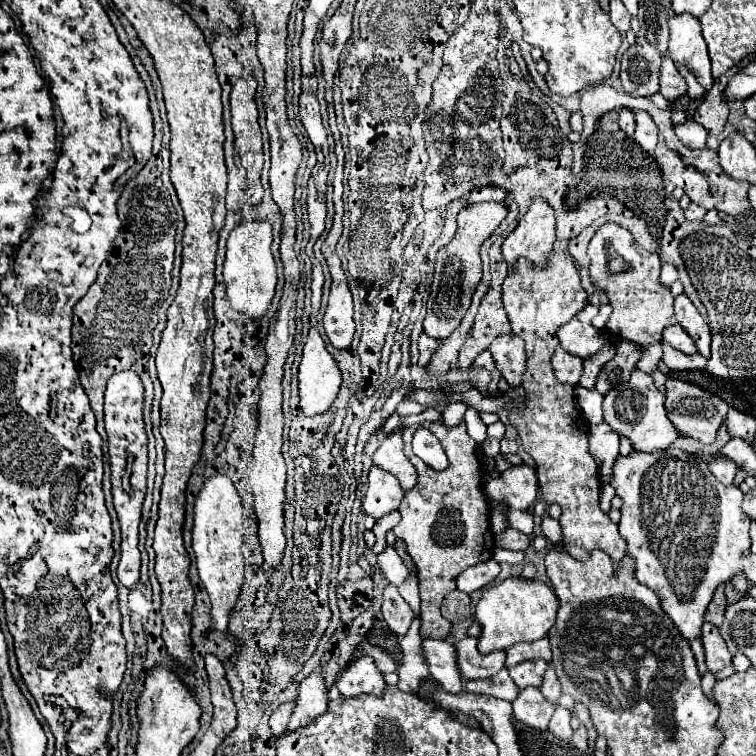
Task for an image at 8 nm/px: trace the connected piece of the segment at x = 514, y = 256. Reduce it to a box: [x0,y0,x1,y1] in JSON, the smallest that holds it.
[502,198,556,270]

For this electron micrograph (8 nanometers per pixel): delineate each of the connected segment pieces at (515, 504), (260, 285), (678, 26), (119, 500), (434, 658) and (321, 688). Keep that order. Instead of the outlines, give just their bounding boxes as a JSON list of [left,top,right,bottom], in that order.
[[482,464,538,514],[224,220,276,318],[668,14,714,90],[104,372,148,588],[422,638,462,694],[288,672,328,730]]

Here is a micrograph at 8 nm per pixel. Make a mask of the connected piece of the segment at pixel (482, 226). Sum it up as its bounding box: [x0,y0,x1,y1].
[424,202,508,340]

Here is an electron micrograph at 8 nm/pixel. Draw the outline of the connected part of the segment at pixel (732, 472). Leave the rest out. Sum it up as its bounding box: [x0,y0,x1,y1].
[710,458,738,486]

